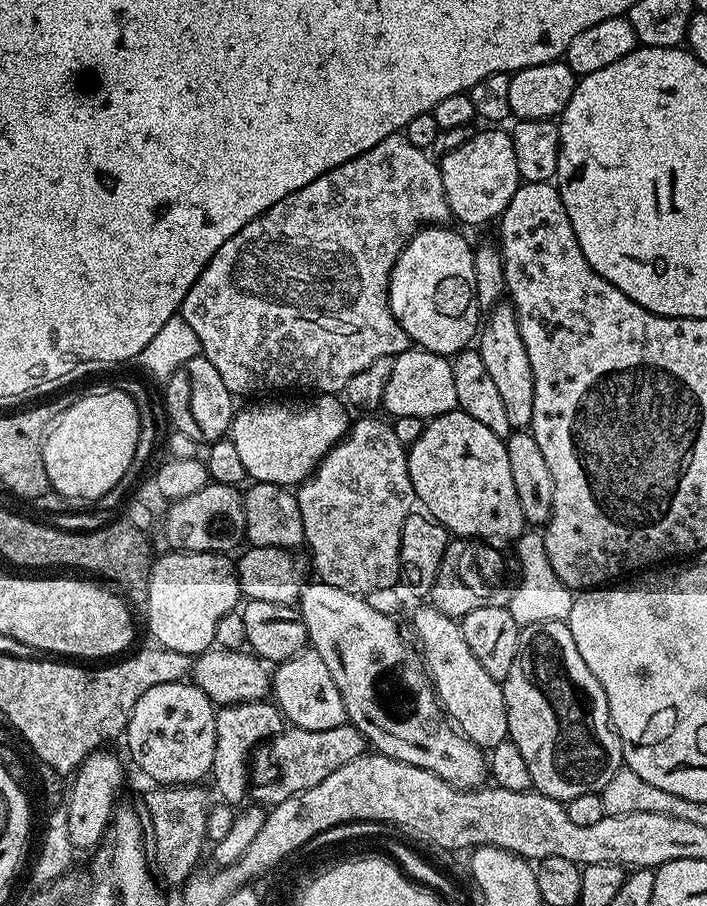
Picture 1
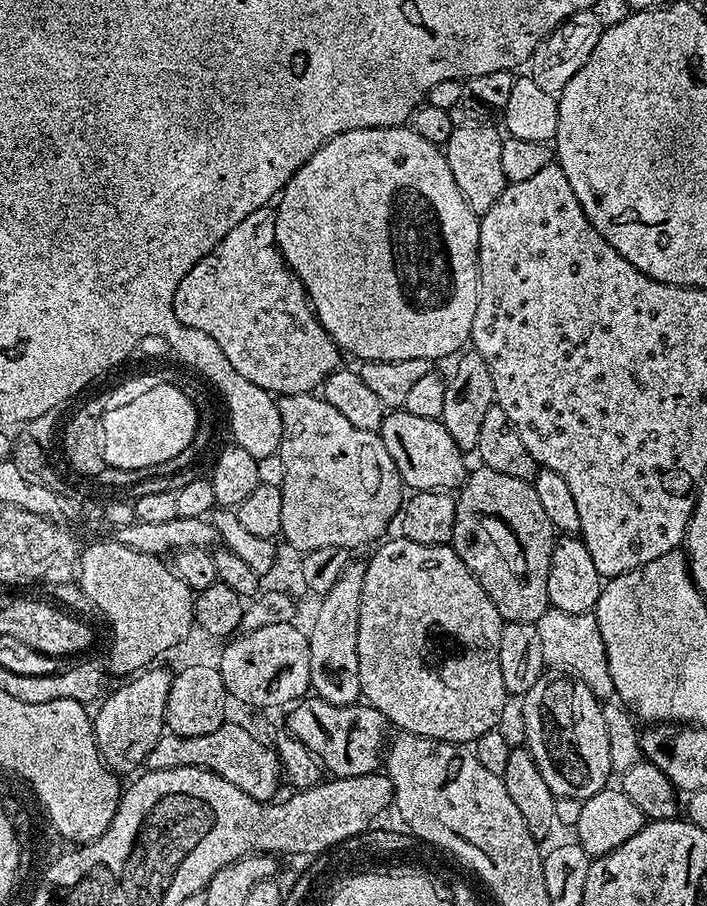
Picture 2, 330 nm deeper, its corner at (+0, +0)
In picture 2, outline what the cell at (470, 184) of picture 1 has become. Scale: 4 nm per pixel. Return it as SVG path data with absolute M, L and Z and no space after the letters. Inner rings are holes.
M469 122L453 130L443 149L450 166L450 174L454 174L454 183L457 184L458 190L462 190L462 198L466 198L466 206L470 206L470 210L478 214L490 210L490 206L494 206L494 202L502 198L502 190L509 185L506 174L502 174L504 136L501 129L496 128L491 128L488 124Z

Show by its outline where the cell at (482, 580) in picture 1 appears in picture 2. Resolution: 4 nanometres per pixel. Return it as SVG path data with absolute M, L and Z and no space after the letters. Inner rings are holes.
M476 466L473 472L471 469L465 475L455 498L454 534L450 547L456 551L458 558L462 558L462 562L466 562L470 574L474 574L482 590L486 590L490 602L494 602L494 610L499 611L501 621L535 624L550 607L546 578L550 578L552 547L558 542L558 533L550 518L546 518L538 502L538 494L534 494L529 481L510 478L510 474L498 474L498 470Z

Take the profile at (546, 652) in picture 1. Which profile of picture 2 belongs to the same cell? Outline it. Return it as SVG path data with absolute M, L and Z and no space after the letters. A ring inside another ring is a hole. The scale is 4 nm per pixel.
M552 674L542 678L530 686L530 690L522 697L524 704L520 708L520 716L524 719L523 743L528 753L534 758L538 770L542 770L542 779L546 786L557 796L586 800L609 787L613 779L612 763L610 762L610 734L606 734L606 718L604 704L600 697L595 696L588 684L569 678L564 674Z

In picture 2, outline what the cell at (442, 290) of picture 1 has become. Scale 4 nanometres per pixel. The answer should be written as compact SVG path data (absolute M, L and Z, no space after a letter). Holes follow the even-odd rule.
M401 126L398 128L359 128L358 130L346 130L342 134L330 138L321 148L314 150L314 154L310 154L308 161L294 173L290 178L290 182L286 182L286 186L280 191L280 195L275 201L274 211L276 214L276 247L283 254L285 262L292 269L292 273L303 282L304 291L308 294L312 311L315 312L318 319L322 322L322 326L330 334L332 340L347 355L349 352L350 355L357 356L357 361L360 362L366 360L401 360L402 358L426 358L433 362L439 362L443 356L453 355L452 357L455 357L469 343L472 327L474 326L474 310L478 310L478 294L480 293L480 263L478 262L480 222L478 213L470 210L470 206L466 206L466 198L462 198L462 190L458 190L457 184L454 183L454 174L450 174L450 166L443 151L437 145L426 142L426 138L421 138L420 135L414 134L411 126Z

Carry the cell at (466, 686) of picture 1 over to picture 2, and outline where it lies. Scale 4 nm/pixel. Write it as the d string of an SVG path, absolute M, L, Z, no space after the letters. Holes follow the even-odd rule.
M385 539L375 549L377 552L367 557L364 569L362 610L358 618L361 697L377 708L393 729L431 740L471 745L501 723L504 703L510 700L498 662L502 627L499 611L494 610L494 602L490 602L486 590L482 590L466 562L449 545L426 546L422 542L395 539Z

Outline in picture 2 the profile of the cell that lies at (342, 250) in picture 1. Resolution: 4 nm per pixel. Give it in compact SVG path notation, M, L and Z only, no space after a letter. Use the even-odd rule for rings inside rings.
M271 207L259 208L250 214L250 218L242 218L242 222L238 222L238 226L234 226L234 230L230 230L230 234L206 254L206 258L198 261L194 270L178 282L172 305L178 322L198 334L214 338L214 342L222 346L224 360L230 362L242 378L277 397L293 396L299 392L315 393L324 379L341 367L342 349L312 311L303 282L292 273L276 247L276 214Z

